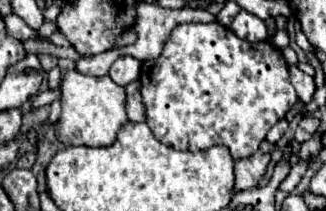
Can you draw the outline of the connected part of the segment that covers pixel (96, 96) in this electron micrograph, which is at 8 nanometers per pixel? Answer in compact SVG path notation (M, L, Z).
M76 69L66 71L62 81L62 113L56 123L56 137L64 145L86 145L86 147L108 147L116 141L122 125L128 123L126 117L126 91L116 85L108 75L106 77L90 77L82 75Z

